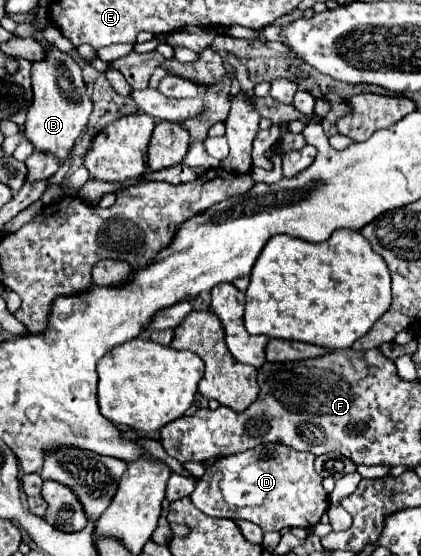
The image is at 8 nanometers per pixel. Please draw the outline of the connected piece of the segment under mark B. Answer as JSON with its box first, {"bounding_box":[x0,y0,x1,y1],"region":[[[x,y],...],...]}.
{"bounding_box":[25,44,93,162],"region":[[[47,44],[45,58],[41,62],[33,62],[31,66],[31,82],[33,82],[33,104],[27,112],[25,138],[33,142],[35,150],[53,152],[63,162],[71,154],[73,144],[83,132],[87,118],[93,110],[85,82],[81,78],[81,68],[71,58],[71,54],[61,52],[53,44]]]}

